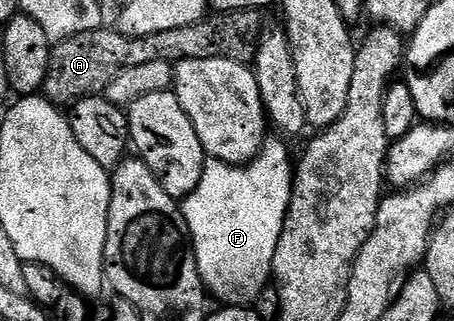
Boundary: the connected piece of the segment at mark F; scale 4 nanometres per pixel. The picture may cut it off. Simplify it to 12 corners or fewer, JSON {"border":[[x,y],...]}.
{"border":[[287,140],[207,162],[181,200],[202,286],[242,305],[272,279],[294,188]]}

